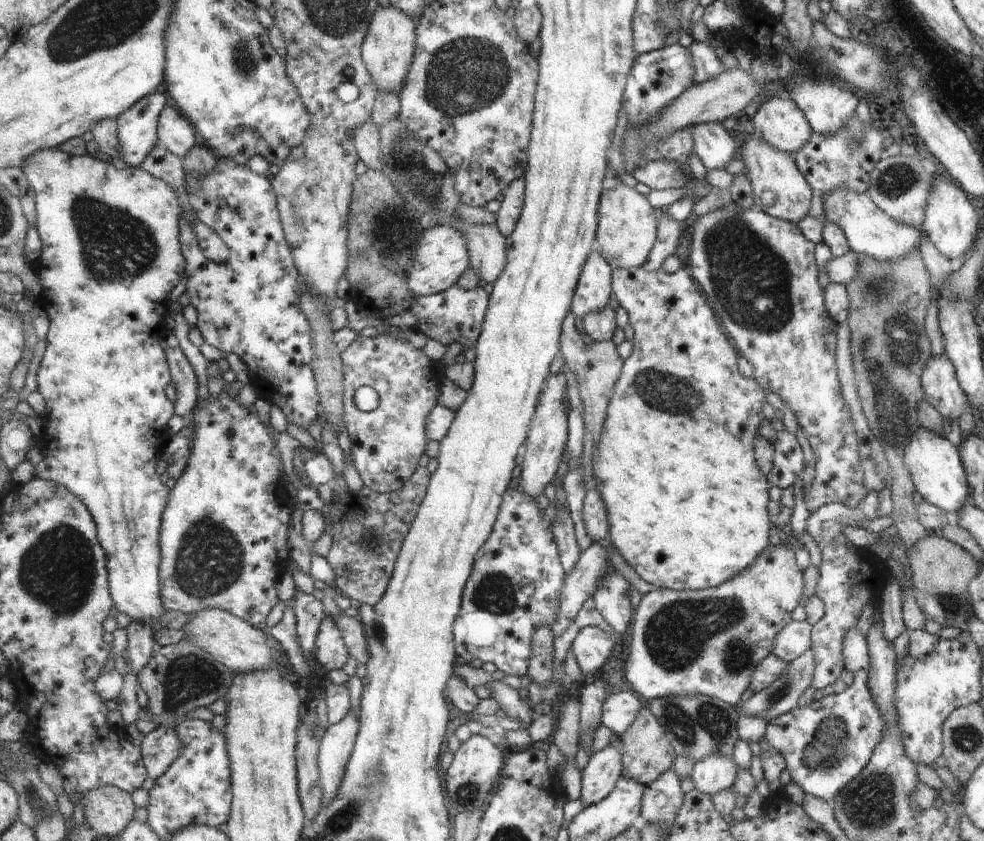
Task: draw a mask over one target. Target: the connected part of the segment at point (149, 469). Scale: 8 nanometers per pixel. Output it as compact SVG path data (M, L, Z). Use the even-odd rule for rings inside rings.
M43 150L39 154L33 154L25 162L25 174L33 190L36 192L37 228L38 236L42 242L42 253L36 262L36 273L43 284L43 296L41 306L45 308L49 329L46 336L47 346L44 357L36 373L36 382L39 392L46 400L46 410L43 414L47 418L43 434L35 439L35 444L41 449L43 460L35 467L34 476L55 482L59 486L65 486L71 494L81 498L88 506L96 525L98 538L105 554L108 555L106 566L108 567L108 578L110 593L112 594L115 610L126 614L131 621L141 622L153 628L156 632L164 630L161 618L165 616L165 606L161 598L161 528L163 525L163 514L169 502L170 488L163 482L163 478L157 472L160 454L167 447L169 432L169 420L175 416L175 404L169 400L169 393L165 388L174 380L173 371L169 370L167 352L163 348L163 338L167 338L168 330L165 328L166 319L163 313L171 303L169 294L179 284L181 276L185 274L187 264L186 258L181 252L181 240L179 240L179 220L183 216L177 196L173 188L165 180L149 174L142 167L129 167L122 165L116 168L111 163L97 160L88 155L66 154L63 150Z

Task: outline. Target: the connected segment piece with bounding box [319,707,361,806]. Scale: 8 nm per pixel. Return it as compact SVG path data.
M351 707L349 714L341 722L328 725L319 753L323 806L329 806L339 796L339 788L343 784L361 730L360 722L360 710L354 710Z

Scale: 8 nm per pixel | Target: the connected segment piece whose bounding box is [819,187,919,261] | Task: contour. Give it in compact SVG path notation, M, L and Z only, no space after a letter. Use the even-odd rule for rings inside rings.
M833 187L821 190L822 214L829 224L835 224L843 232L849 251L875 260L899 260L905 258L909 250L918 248L919 232L913 226L895 222L887 214L883 214L866 195L851 192L845 188Z

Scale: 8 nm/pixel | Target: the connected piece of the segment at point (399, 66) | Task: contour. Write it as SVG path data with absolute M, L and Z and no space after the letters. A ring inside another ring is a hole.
M395 6L377 8L373 14L370 29L364 40L362 55L373 80L377 82L379 92L381 90L393 90L401 92L406 84L407 74L411 70L417 48L416 22L409 14L399 10Z

